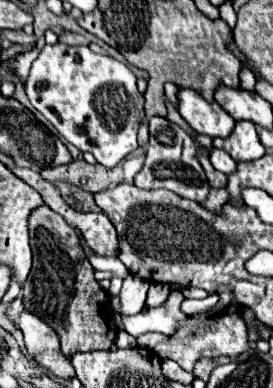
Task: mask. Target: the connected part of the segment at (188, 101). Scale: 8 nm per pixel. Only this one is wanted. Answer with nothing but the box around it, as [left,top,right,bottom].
[178,88,236,138]

